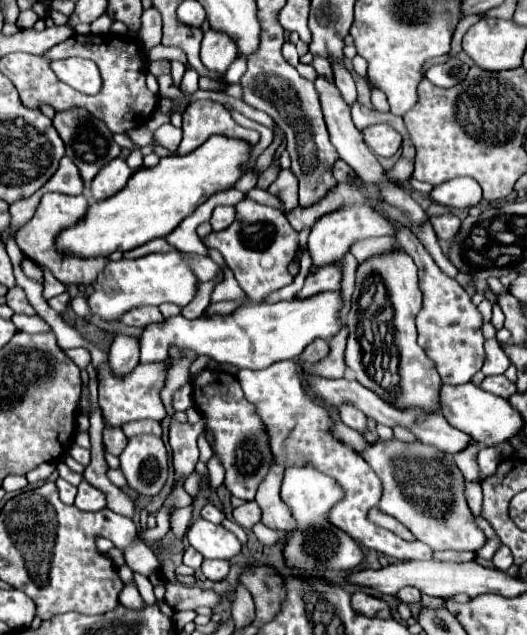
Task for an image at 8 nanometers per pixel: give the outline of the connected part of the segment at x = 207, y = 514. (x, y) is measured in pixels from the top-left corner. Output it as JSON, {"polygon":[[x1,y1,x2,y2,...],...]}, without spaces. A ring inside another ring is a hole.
{"polygon":[[206,504,206,506,202,508,202,518,204,518,204,520,210,520,212,524,222,524,224,514,222,514,222,512,220,512,216,506]]}

